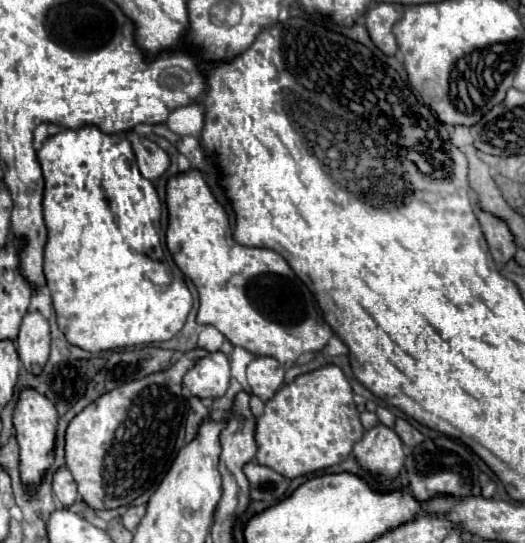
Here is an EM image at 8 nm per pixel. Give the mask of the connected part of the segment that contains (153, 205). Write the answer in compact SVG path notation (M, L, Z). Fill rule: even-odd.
M82 127L82 129L64 129L58 135L52 135L44 141L42 149L38 151L38 163L44 173L44 221L48 227L48 243L46 243L46 253L44 253L44 275L46 283L52 295L52 303L56 309L56 319L60 331L66 335L70 345L76 345L84 351L90 353L100 353L108 349L118 349L118 347L132 347L132 345L142 345L142 343L158 343L158 341L168 341L172 339L186 323L186 317L192 309L192 295L186 287L184 281L176 279L170 275L170 267L164 259L164 251L160 245L160 235L158 235L158 221L160 221L160 199L154 189L154 185L144 179L138 171L138 163L132 151L132 145L124 135L106 135L98 127Z

